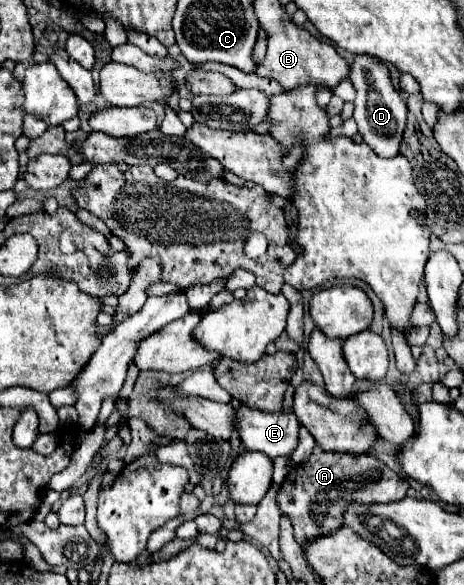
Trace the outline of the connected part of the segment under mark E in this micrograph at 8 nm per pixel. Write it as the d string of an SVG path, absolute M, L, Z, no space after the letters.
M242 403L234 409L234 433L246 451L260 451L270 459L290 455L298 445L300 423L292 411L268 413Z

